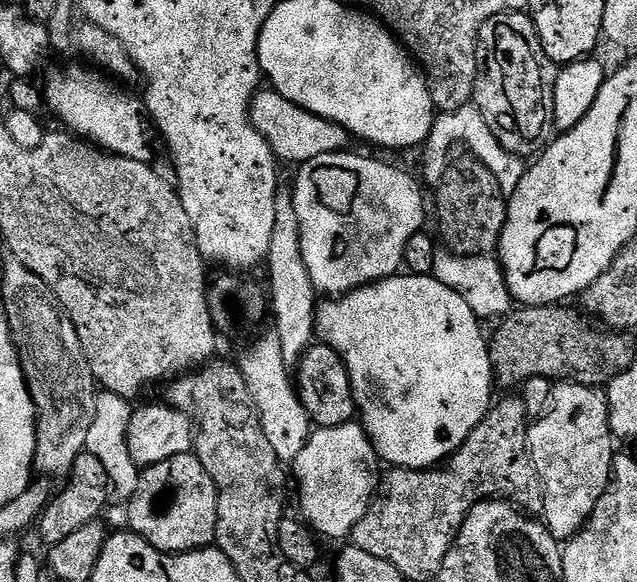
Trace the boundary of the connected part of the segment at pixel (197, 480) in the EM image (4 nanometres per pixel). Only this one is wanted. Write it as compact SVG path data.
M195 454L166 458L166 462L158 462L154 466L140 472L137 490L126 504L131 531L159 552L179 554L195 552L198 548L207 548L216 538L216 487L206 474L202 462Z

